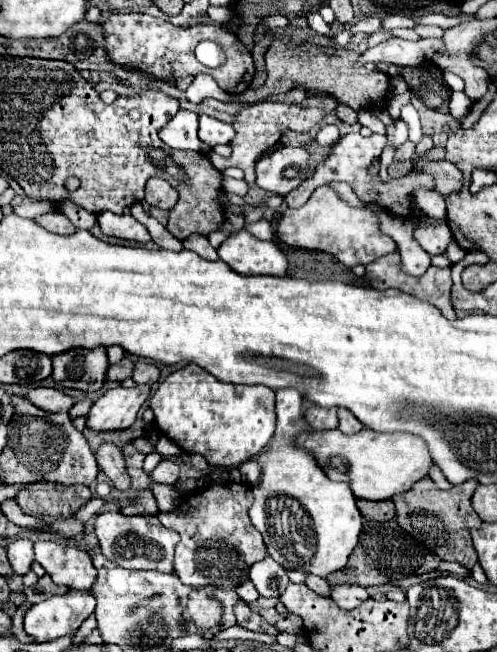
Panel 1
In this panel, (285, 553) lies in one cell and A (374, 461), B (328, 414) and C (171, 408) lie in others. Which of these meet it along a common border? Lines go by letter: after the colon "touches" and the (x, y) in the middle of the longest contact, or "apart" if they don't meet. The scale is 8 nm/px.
A: touches (321, 466)
B: touches (307, 422)
C: touches (275, 415)

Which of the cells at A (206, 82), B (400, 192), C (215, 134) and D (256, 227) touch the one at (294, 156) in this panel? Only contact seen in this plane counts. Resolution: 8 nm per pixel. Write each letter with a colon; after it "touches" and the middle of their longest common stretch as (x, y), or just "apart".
A: apart
B: touches (300, 183)
C: apart
D: apart

